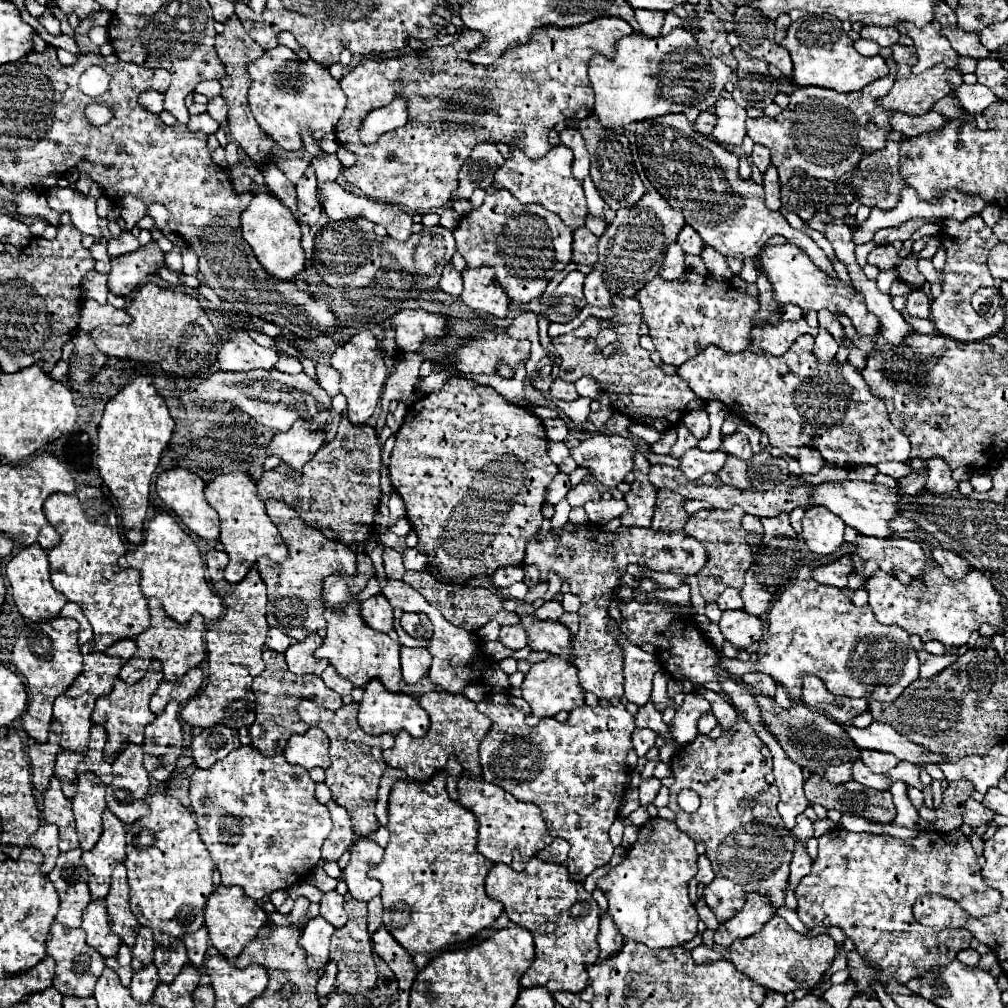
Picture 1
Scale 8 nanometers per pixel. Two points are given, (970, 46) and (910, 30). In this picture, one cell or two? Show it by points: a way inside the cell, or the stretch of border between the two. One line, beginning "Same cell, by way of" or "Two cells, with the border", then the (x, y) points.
Two cells, with the border (957, 28), (944, 29), (943, 34), (950, 40), (952, 49), (954, 49), (954, 51), (956, 51), (956, 53), (958, 53), (958, 55), (961, 56)

